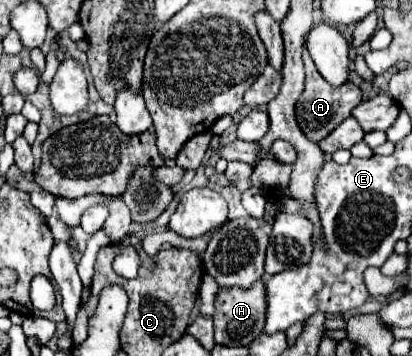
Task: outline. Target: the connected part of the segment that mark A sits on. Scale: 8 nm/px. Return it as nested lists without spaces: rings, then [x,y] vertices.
[[[306,43],[303,44],[302,59],[305,68],[305,91],[303,95],[299,97],[297,105],[295,105],[295,113],[297,113],[297,123],[301,127],[301,131],[305,133],[307,139],[311,139],[313,143],[319,143],[321,139],[325,139],[331,129],[335,129],[341,121],[345,121],[351,111],[361,103],[363,95],[361,95],[361,89],[353,83],[347,83],[347,85],[341,85],[341,87],[331,87],[327,85],[327,81],[319,75],[313,59],[307,51]]]

